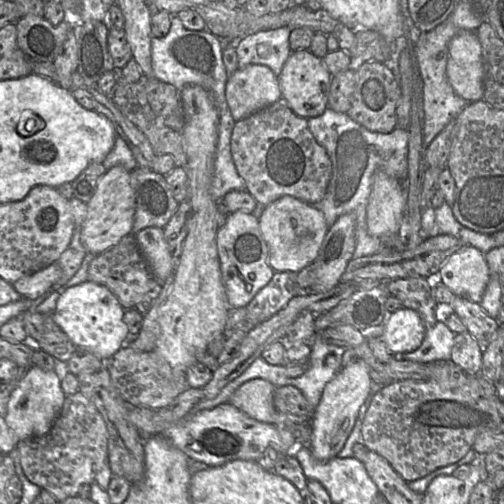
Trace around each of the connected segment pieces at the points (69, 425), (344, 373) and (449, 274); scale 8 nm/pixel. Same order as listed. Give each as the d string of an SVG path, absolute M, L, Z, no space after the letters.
M82 393L67 396L50 431L38 437L18 440L16 458L25 477L42 490L51 493L57 502L78 495L81 488L95 482L95 477L107 460L109 432L107 424L95 405Z
M360 358L341 367L327 383L311 419L311 454L317 460L328 461L337 458L354 428L359 410L369 396L372 385L369 366Z
M464 245L450 255L438 272L438 280L456 296L480 304L491 278L485 253Z

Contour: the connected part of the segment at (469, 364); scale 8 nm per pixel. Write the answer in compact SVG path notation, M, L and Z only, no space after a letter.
M468 332L456 334L450 361L469 375L480 375L484 348Z

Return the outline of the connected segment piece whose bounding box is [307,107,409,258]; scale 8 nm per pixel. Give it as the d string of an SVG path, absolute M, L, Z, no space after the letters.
M329 107L320 116L307 119L307 122L314 138L325 148L331 161L331 179L327 192L320 202L311 205L324 214L328 227L342 215L355 215L353 258L377 253L379 240L369 234L366 222L372 179L377 170L383 170L389 176L403 181L408 177L408 130L395 128L389 133L373 132L355 122L347 113L336 112Z

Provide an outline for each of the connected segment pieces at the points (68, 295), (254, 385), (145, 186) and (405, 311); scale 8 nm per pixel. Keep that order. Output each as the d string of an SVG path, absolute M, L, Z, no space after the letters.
M87 280L62 291L51 316L53 321L68 335L77 348L87 349L101 360L107 361L123 347L123 342L129 334L128 327L123 320L124 313L125 309L107 287Z
M254 378L235 390L229 404L257 421L277 425L280 412L274 405L274 391L272 383Z
M136 167L130 172L130 180L136 199L134 224L130 234L135 236L147 227L163 228L179 206L165 176Z
M402 307L388 316L382 339L395 356L401 356L420 347L425 331L419 314L413 309Z

